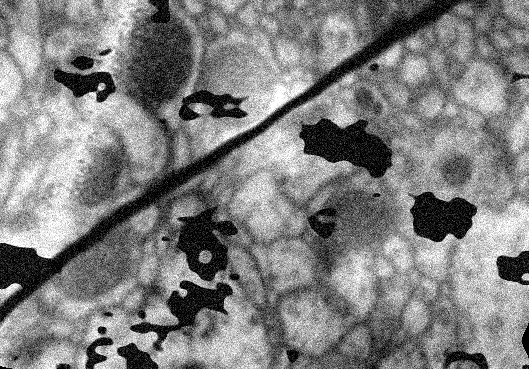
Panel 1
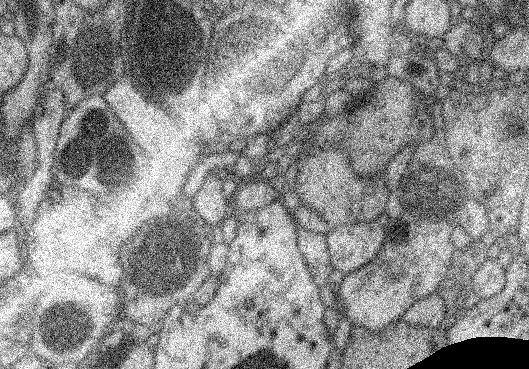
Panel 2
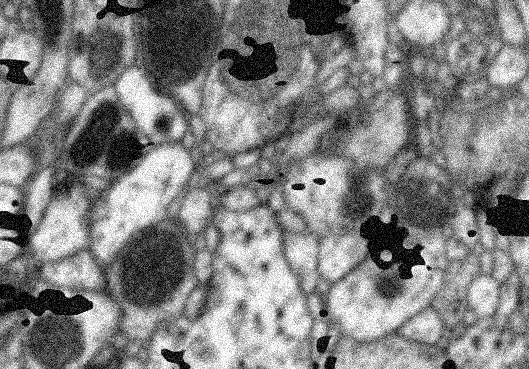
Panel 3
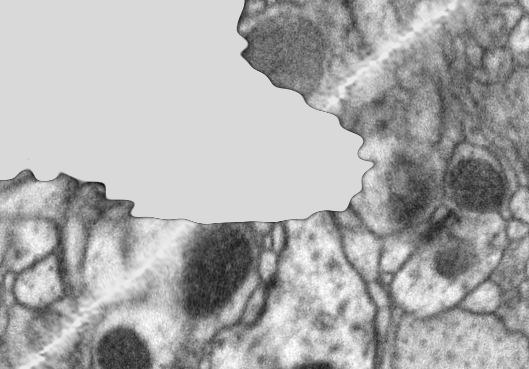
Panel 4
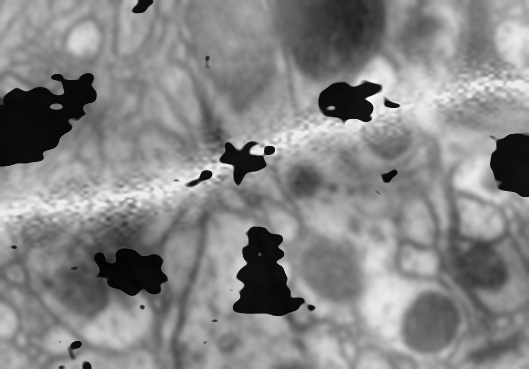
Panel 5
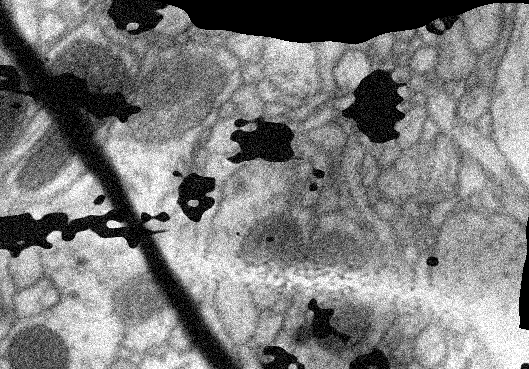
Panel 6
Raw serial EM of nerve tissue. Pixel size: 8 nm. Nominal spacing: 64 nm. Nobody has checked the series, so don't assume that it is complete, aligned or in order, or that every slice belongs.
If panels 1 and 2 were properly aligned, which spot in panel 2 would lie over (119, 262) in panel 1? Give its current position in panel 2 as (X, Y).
(191, 253)

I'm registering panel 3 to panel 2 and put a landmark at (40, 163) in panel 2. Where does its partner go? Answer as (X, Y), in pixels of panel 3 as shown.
(50, 155)

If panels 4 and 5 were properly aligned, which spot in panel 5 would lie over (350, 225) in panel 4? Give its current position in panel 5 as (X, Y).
(185, 227)

